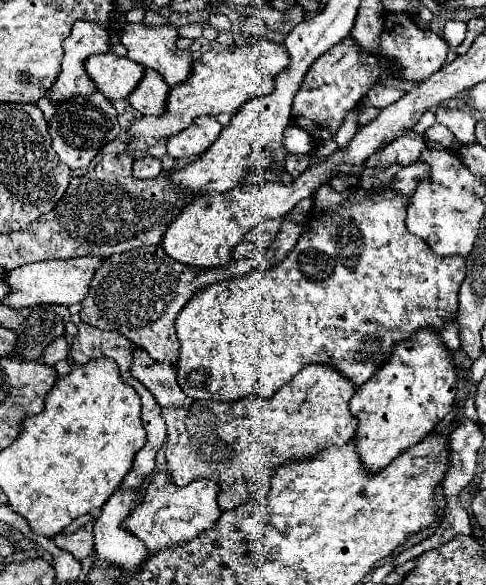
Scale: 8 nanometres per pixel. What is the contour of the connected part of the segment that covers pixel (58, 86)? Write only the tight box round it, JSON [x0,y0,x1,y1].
[48,22,108,104]

